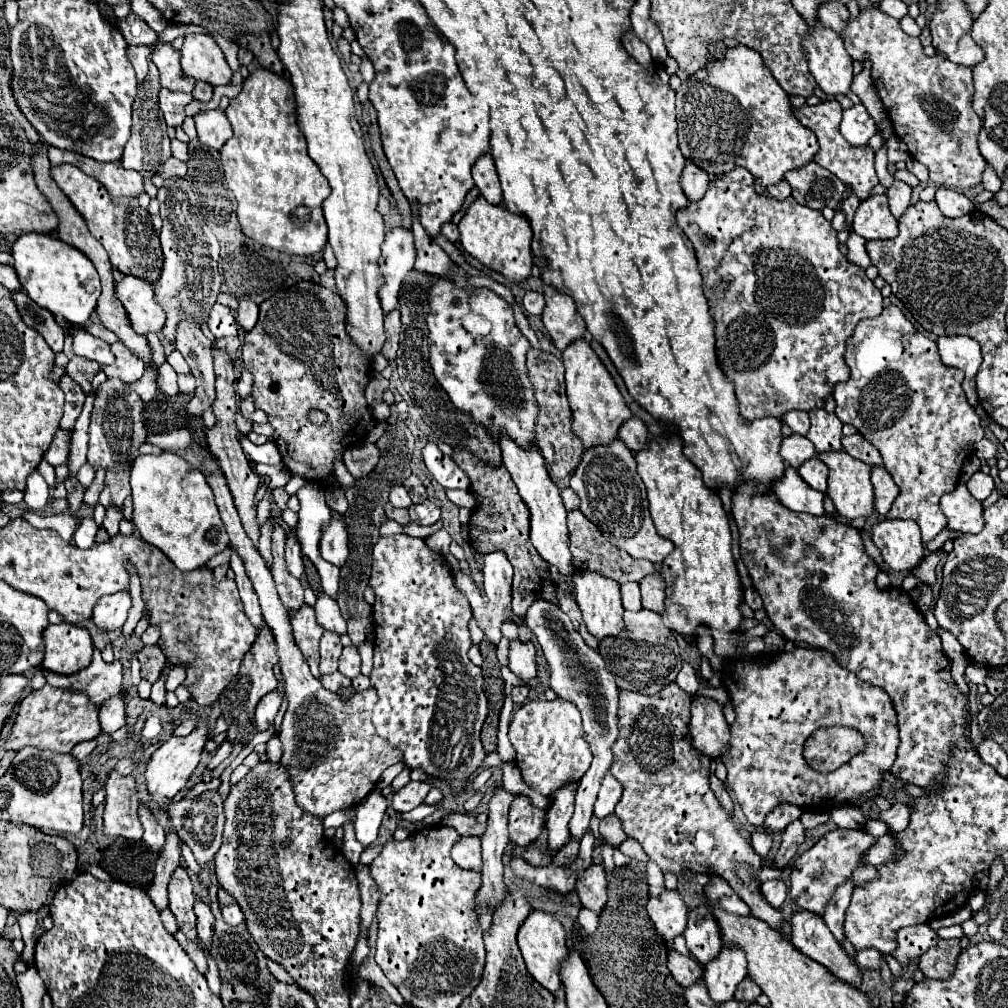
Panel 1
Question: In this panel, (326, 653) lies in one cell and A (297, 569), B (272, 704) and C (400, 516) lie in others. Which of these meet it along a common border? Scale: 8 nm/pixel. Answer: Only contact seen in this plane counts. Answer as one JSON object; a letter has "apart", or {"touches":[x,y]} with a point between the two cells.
{"A":"apart","B":"apart","C":"apart"}

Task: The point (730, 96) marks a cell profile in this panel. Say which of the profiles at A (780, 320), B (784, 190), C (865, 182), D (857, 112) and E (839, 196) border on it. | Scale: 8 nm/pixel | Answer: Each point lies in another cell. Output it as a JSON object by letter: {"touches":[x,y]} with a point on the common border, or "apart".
{"A":{"touches":[736,167]},"B":{"touches":[774,184]},"C":{"touches":[809,129]},"D":"apart","E":{"touches":[797,169]}}

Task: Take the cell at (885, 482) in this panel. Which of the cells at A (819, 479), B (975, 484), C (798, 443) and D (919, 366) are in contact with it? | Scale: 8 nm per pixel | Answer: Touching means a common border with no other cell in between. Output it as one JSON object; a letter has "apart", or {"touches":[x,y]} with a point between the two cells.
{"A":"apart","B":"apart","C":"apart","D":{"touches":[895,485]}}

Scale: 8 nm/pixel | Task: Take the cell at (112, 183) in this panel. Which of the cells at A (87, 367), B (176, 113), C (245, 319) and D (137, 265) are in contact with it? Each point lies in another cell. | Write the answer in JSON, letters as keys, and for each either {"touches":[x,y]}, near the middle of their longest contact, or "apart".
{"A":"apart","B":"apart","C":"apart","D":{"touches":[87,175]}}

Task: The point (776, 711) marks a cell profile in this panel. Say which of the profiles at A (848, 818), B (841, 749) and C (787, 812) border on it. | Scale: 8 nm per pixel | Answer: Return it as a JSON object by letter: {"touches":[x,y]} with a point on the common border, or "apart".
{"A":{"touches":[851,807]},"B":{"touches":[842,763]},"C":{"touches":[779,805]}}

